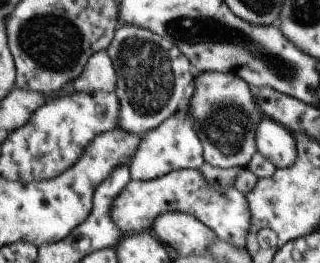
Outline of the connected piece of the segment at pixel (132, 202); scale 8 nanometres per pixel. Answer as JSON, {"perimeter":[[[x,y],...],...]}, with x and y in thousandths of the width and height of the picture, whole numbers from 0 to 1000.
{"perimeter":[[[556,643],[466,688],[403,688],[356,749],[344,829],[391,897],[469,882],[478,837],[516,806],[600,817],[691,916],[706,916],[719,935],[763,935],[781,829],[766,745],[731,711],[653,703],[619,643]]]}

